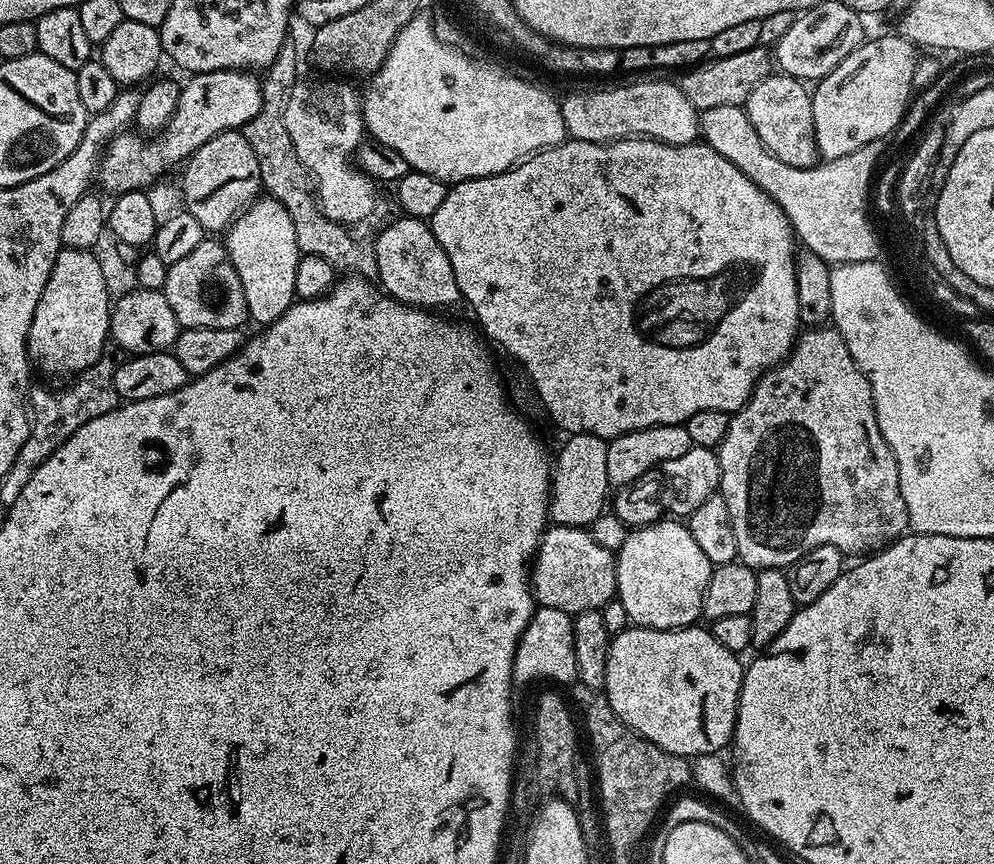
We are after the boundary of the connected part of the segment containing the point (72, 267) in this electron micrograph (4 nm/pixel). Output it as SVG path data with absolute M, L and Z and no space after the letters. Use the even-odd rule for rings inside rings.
M61 247L30 322L28 359L46 375L68 376L64 378L75 378L99 364L105 355L104 343L110 340L112 306L95 251Z

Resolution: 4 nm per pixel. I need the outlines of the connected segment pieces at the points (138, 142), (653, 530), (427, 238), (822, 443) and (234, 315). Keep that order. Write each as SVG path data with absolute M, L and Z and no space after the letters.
M248 70L195 73L189 79L192 81L181 87L178 110L161 132L145 138L125 130L113 138L104 149L98 169L99 183L104 183L105 190L111 194L148 190L164 176L163 172L170 171L175 164L183 165L199 148L206 146L210 138L243 129L263 110L264 84L256 76L259 75Z
M661 518L645 528L629 531L626 542L615 553L616 596L626 606L629 621L637 628L691 628L701 619L704 595L714 565L690 534L687 523Z
M401 215L401 220L388 224L376 233L376 252L378 264L378 284L387 292L393 300L401 304L410 304L414 308L426 308L429 310L444 310L451 304L460 304L462 297L460 287L456 285L454 270L450 266L450 258L446 258L446 250L434 238L431 227L423 219L413 216Z
M812 326L799 333L798 339L792 345L785 360L780 361L775 368L768 369L752 396L736 412L731 413L732 421L726 430L726 438L722 438L718 449L720 457L720 486L718 495L726 498L726 506L730 506L730 522L734 526L734 538L738 541L736 555L739 563L754 569L783 568L796 564L810 550L818 546L834 546L845 554L864 552L860 554L875 554L888 545L900 539L909 531L908 511L902 498L900 479L898 478L898 462L886 442L882 438L882 430L878 430L878 418L874 410L874 398L870 390L870 382L866 374L854 362L850 354L850 346L846 346L846 338L835 326Z
M205 238L190 254L186 254L186 258L168 265L168 274L162 291L166 302L170 302L170 310L174 310L181 328L240 328L243 320L249 319L246 294L242 290L238 270L230 262L227 247L216 240L219 239Z

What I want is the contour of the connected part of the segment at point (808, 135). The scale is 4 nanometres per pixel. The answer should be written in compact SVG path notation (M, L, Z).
M783 74L768 75L750 91L742 107L754 130L758 130L758 138L762 138L766 150L770 150L774 158L786 162L786 166L812 168L821 159L814 134L812 93L805 81Z

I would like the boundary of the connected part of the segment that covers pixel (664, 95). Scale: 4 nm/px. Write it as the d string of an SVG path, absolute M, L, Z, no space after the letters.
M640 78L640 81L637 82L637 84L620 84L617 86L617 88L608 88L605 90L605 92L584 92L581 94L581 96L568 96L563 97L563 99L560 100L560 109L562 110L562 118L566 122L566 126L568 127L568 134L571 139L574 140L585 140L586 142L598 142L599 144L610 144L614 140L627 140L629 138L647 138L650 140L661 140L663 144L690 144L693 143L697 139L697 137L700 136L700 112L697 111L697 108L691 104L690 99L686 96L686 94L683 93L683 90L680 88L679 83L671 82L668 80L642 80L646 78Z

